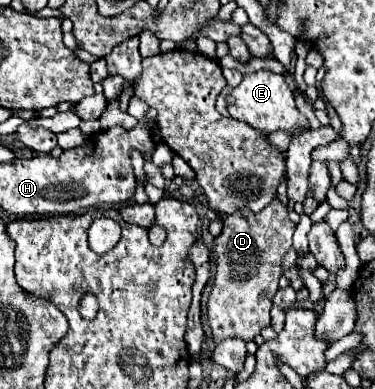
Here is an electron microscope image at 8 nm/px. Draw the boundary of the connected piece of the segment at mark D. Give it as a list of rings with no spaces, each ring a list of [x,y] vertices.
[[[274,197],[260,213],[236,209],[224,219],[222,231],[214,237],[214,285],[208,297],[208,323],[214,343],[238,337],[244,341],[260,335],[270,325],[272,297],[278,291],[282,261],[292,247],[294,223],[288,219],[286,205]]]

